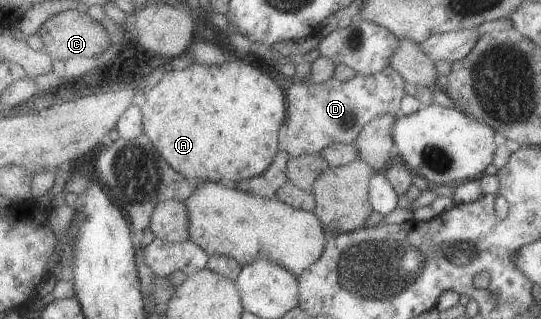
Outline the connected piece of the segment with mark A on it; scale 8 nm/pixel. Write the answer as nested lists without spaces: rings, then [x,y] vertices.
[[[230,58],[212,66],[194,63],[184,69],[165,72],[161,80],[143,94],[145,102],[140,107],[143,133],[168,166],[185,179],[202,178],[233,185],[262,174],[280,150],[281,130],[286,120],[284,91],[256,66],[229,61]]]

